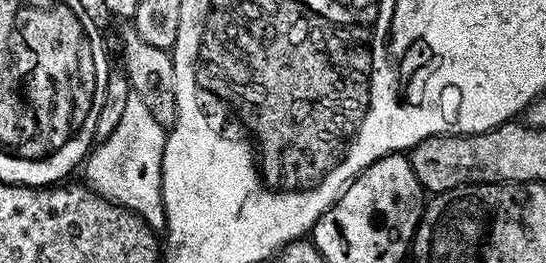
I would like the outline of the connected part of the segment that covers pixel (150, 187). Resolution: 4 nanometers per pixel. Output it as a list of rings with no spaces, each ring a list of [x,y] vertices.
[[[131,94],[126,99],[126,110],[114,132],[91,149],[83,165],[84,172],[88,175],[87,183],[95,191],[121,204],[123,208],[137,212],[154,230],[164,228],[162,158],[165,139],[165,125],[156,121],[140,96]]]

